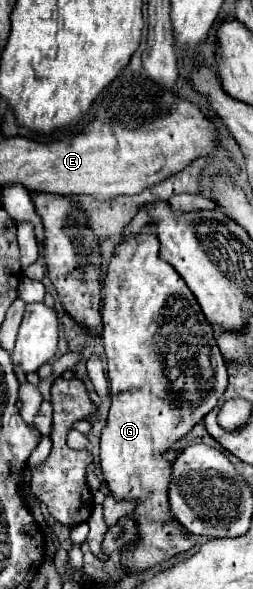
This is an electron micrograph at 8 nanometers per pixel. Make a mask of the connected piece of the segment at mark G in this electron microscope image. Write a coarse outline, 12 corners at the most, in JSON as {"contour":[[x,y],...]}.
{"contour":[[124,238],[104,280],[100,468],[136,498],[142,572],[194,546],[170,462],[228,386],[214,326]]}

